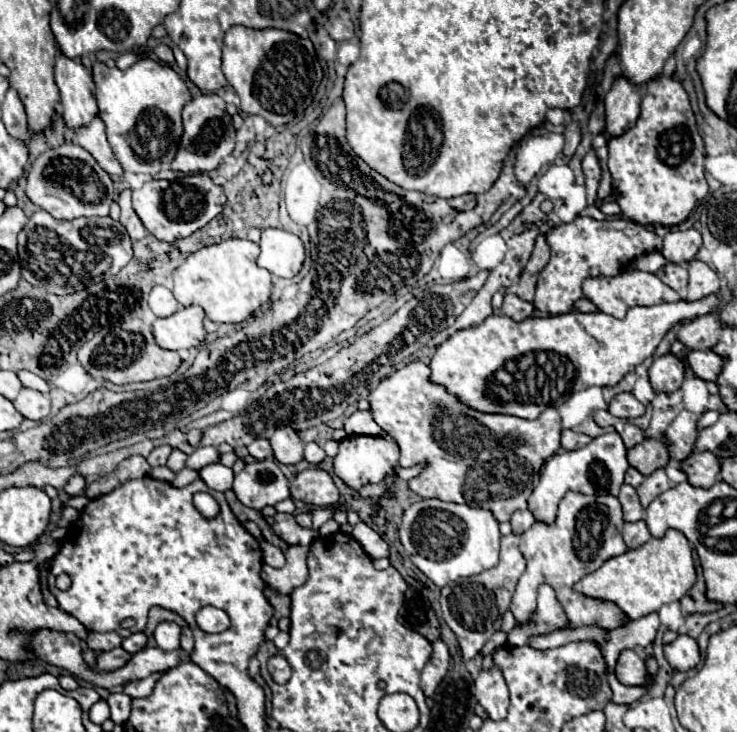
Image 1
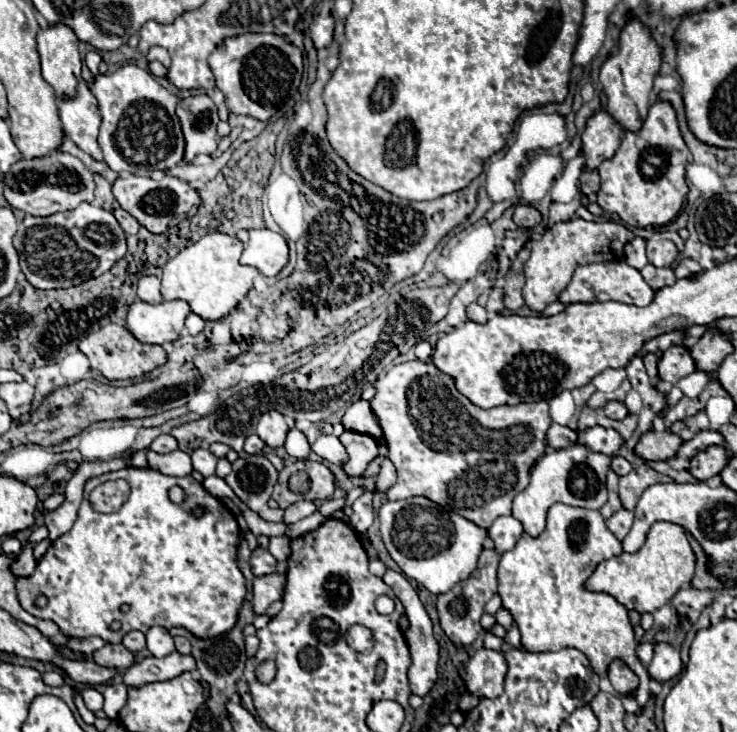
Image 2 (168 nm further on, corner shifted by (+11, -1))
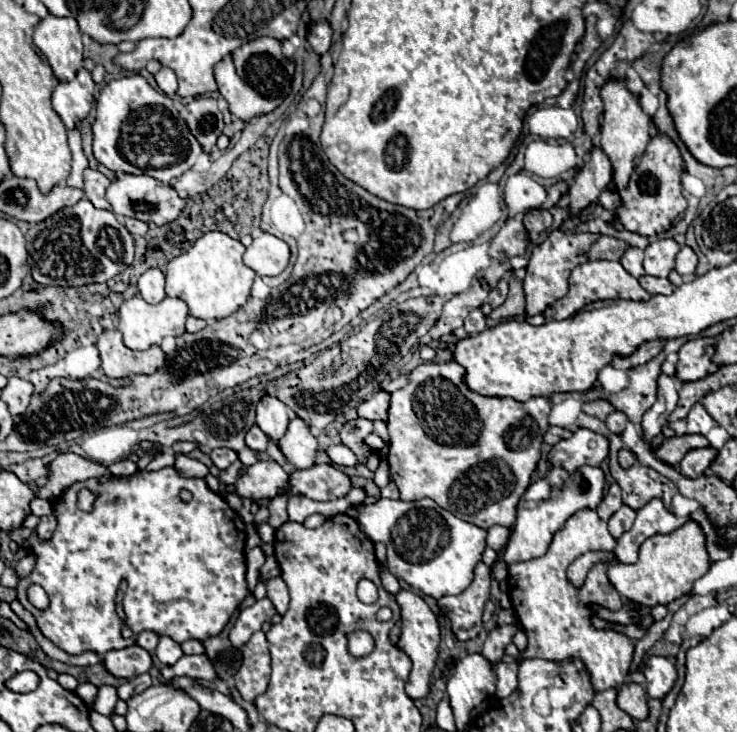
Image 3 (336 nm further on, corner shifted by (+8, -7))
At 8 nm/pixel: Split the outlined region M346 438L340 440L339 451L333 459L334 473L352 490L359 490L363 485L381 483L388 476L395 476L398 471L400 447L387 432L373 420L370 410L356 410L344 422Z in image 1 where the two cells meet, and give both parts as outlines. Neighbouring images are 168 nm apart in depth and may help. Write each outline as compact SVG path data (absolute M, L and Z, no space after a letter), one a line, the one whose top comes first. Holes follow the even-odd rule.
M356 410L344 422L346 435L367 435L372 437L388 437L387 432L373 420L370 410Z
M346 435L340 440L338 454L333 459L334 473L352 490L359 490L363 485L381 483L386 477L395 476L399 457L400 447L391 437Z

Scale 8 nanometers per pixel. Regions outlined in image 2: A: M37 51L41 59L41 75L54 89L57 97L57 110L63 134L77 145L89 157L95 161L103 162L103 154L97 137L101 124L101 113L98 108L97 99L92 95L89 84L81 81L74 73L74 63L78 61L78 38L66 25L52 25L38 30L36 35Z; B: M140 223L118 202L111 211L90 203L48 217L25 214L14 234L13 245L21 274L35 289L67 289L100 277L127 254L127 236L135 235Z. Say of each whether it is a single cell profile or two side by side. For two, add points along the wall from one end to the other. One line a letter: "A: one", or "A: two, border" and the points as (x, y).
A: two, border (79, 83), (75, 94), (71, 98), (59, 98), (57, 100)
B: two, border (111, 211), (111, 214), (126, 236)

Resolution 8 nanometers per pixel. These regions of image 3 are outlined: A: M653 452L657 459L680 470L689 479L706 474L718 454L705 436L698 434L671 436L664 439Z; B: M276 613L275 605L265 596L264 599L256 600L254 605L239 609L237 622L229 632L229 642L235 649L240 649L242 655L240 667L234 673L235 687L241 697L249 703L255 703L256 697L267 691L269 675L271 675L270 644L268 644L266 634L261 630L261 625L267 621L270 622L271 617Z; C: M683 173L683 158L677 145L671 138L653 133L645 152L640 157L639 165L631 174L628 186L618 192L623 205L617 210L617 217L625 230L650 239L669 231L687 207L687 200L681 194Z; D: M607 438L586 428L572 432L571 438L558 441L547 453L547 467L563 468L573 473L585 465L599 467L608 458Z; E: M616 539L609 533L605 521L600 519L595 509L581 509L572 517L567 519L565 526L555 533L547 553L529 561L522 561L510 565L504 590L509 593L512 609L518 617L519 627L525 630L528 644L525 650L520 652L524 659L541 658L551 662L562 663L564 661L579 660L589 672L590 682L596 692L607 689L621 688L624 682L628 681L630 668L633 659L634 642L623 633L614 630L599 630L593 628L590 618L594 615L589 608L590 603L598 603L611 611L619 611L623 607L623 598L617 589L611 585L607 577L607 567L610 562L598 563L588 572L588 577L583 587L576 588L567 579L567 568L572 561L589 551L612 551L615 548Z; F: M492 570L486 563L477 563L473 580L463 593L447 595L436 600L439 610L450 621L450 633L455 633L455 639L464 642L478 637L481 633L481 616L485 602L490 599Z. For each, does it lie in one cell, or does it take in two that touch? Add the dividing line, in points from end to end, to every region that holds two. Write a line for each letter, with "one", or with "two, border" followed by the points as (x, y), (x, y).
A: two, border (709, 446), (692, 448), (679, 462), (678, 468)
B: two, border (260, 630), (257, 630), (239, 648)
C: one
D: one
E: one
F: one

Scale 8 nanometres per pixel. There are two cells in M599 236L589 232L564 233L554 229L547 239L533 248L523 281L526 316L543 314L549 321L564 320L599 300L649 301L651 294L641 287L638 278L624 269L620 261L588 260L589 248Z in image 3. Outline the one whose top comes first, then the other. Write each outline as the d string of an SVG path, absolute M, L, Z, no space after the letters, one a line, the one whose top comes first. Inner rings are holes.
M554 229L547 239L533 248L528 259L523 281L526 297L526 316L542 314L549 305L561 299L568 293L568 279L571 270L580 263L588 261L589 248L600 235L589 232L573 231L571 233Z
M605 259L588 260L571 270L568 279L568 293L549 305L543 315L546 320L564 320L578 313L581 308L599 300L628 299L632 301L649 301L650 293L641 287L638 278L630 275L620 261Z

